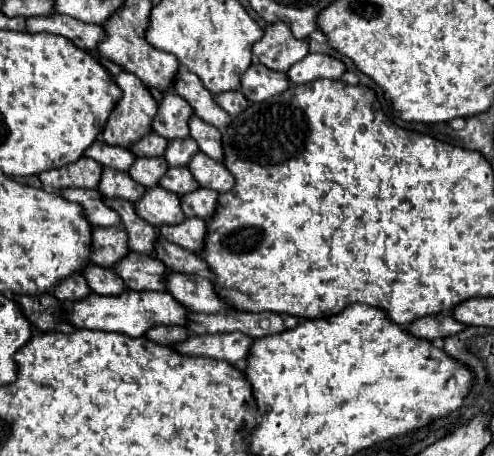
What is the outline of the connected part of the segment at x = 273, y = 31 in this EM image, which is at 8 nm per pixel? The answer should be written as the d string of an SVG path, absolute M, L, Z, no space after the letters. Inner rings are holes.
M283 21L267 25L261 41L253 45L253 55L257 61L273 71L285 73L309 53L309 41L299 41L291 37L291 29Z

